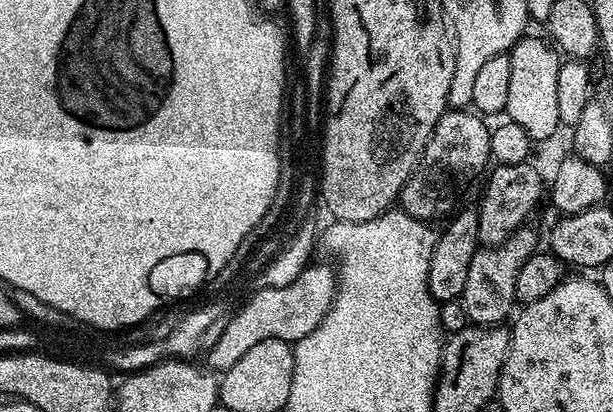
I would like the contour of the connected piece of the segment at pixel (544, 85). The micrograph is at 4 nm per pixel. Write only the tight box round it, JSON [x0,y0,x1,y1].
[505,34,560,142]

